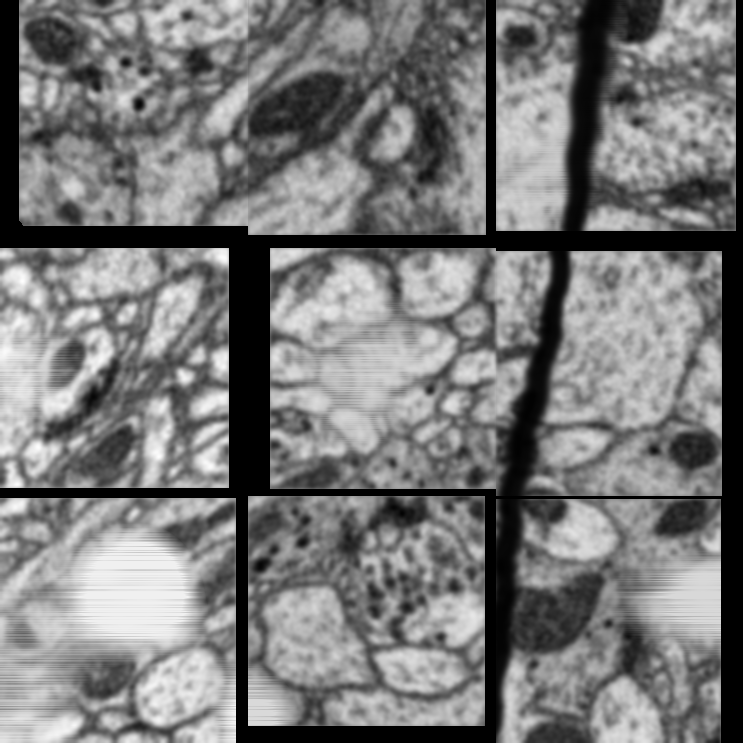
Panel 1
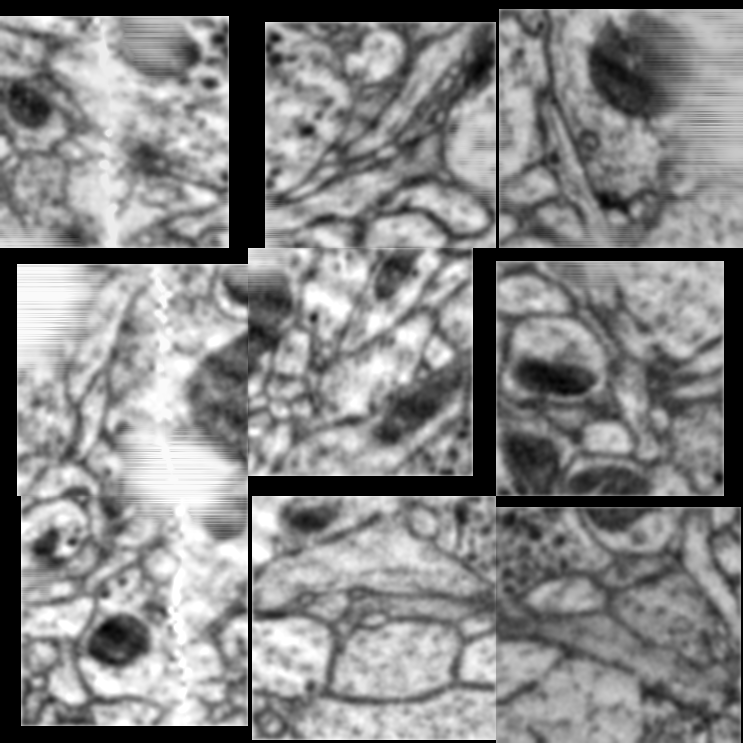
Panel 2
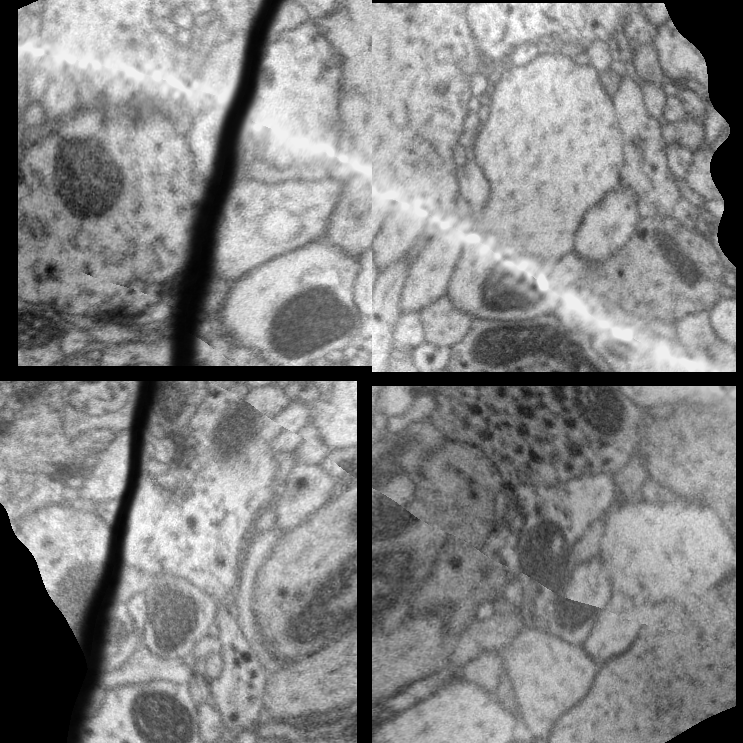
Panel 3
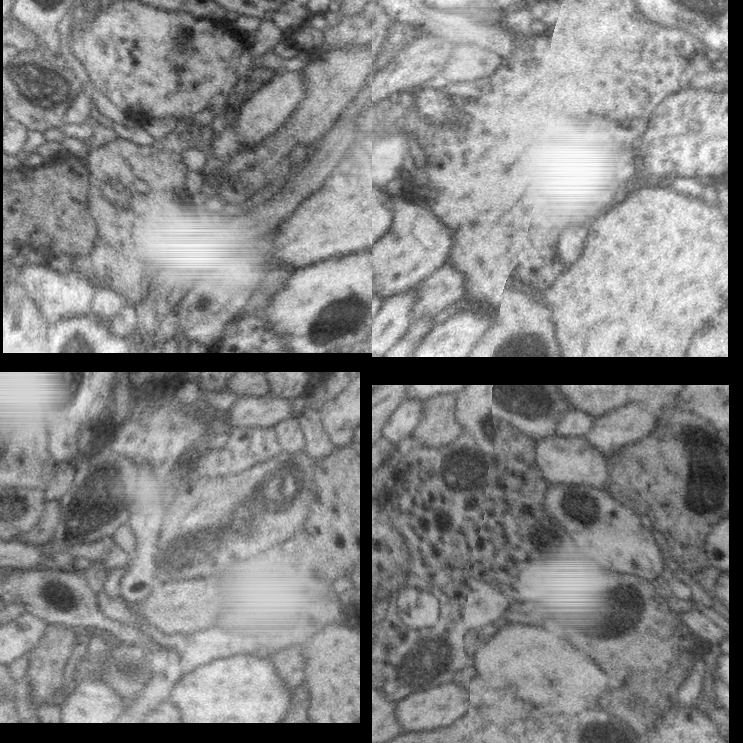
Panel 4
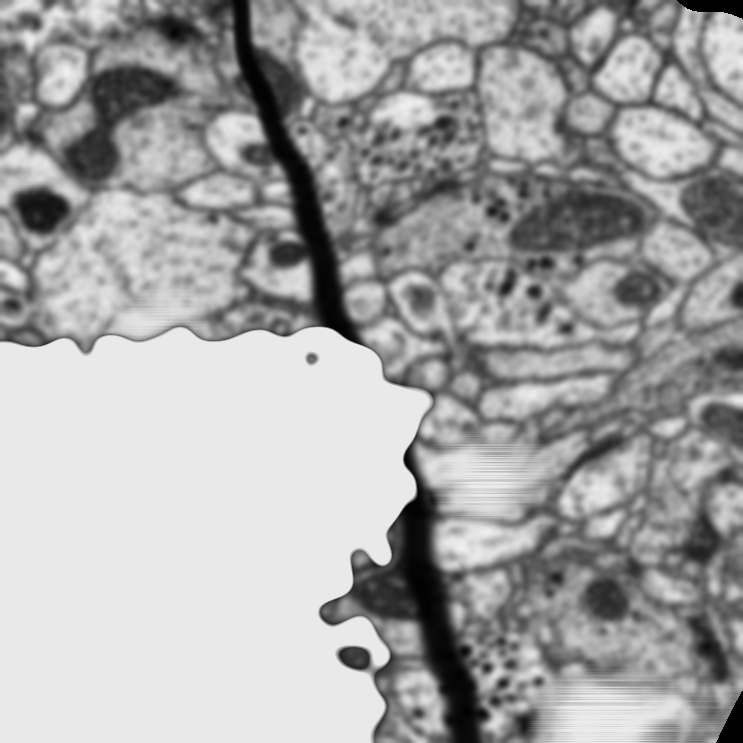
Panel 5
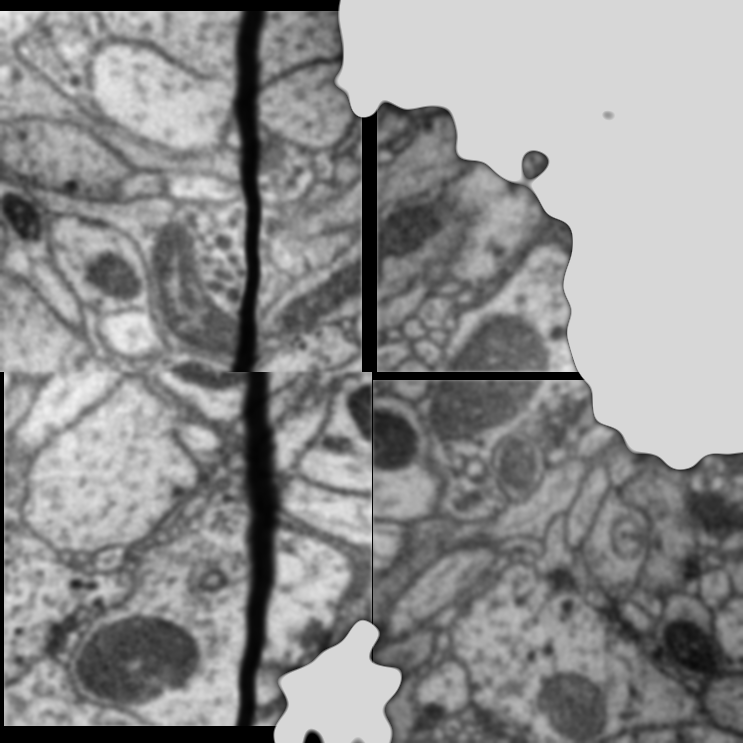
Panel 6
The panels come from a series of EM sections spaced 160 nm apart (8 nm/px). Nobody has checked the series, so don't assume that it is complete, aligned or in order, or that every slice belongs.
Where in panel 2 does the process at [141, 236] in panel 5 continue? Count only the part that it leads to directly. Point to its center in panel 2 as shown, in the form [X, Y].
[699, 268]

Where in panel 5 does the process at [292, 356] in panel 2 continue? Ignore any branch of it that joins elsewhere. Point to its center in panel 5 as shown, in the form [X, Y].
[433, 373]

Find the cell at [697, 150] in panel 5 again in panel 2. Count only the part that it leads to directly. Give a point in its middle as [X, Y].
[284, 657]

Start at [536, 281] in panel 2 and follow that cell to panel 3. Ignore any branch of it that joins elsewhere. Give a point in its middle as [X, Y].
[428, 281]

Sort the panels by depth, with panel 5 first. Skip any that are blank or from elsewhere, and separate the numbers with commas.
5, 1, 4, 3, 6, 2

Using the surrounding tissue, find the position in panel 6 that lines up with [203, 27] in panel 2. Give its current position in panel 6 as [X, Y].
[545, 728]

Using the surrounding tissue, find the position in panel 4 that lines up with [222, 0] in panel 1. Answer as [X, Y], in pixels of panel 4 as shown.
[169, 68]

